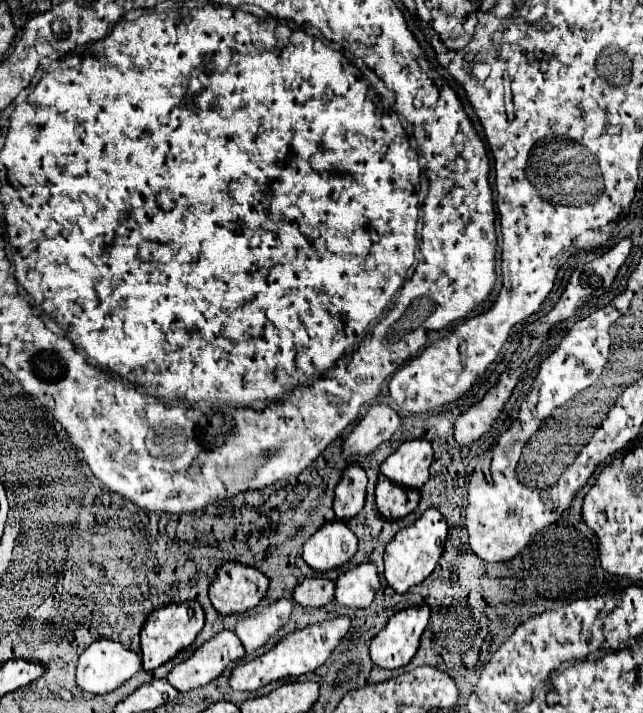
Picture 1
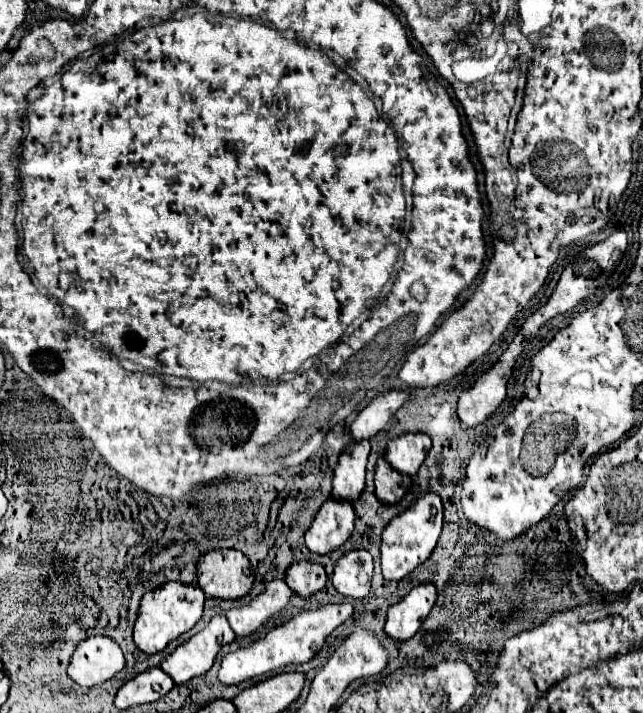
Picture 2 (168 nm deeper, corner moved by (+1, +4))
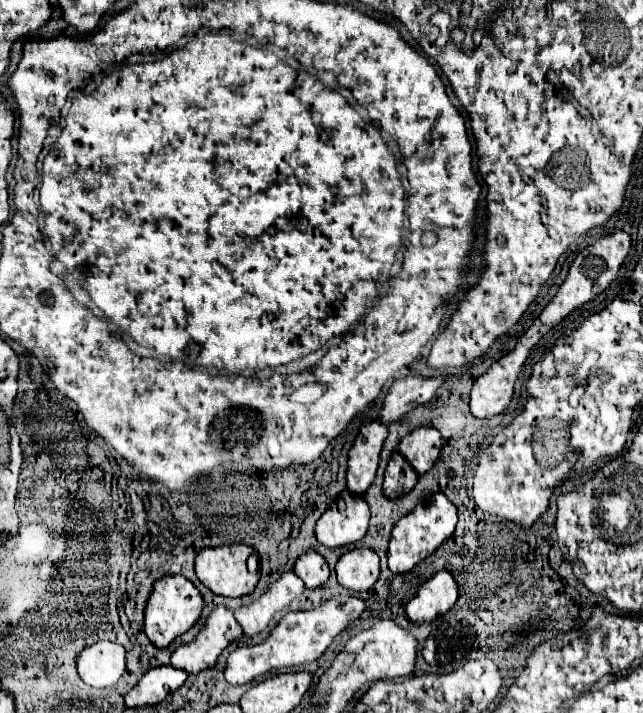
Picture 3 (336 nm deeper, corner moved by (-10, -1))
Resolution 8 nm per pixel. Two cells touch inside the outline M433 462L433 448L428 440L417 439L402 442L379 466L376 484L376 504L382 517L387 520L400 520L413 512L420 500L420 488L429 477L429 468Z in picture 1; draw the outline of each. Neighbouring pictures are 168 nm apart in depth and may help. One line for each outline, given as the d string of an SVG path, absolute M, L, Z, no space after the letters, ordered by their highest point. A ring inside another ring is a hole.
M417 439L402 442L379 466L379 473L385 474L399 486L420 489L429 477L433 462L433 448L428 440Z
M379 473L377 483L375 501L382 517L400 520L417 508L421 497L419 489L399 486L382 473Z

